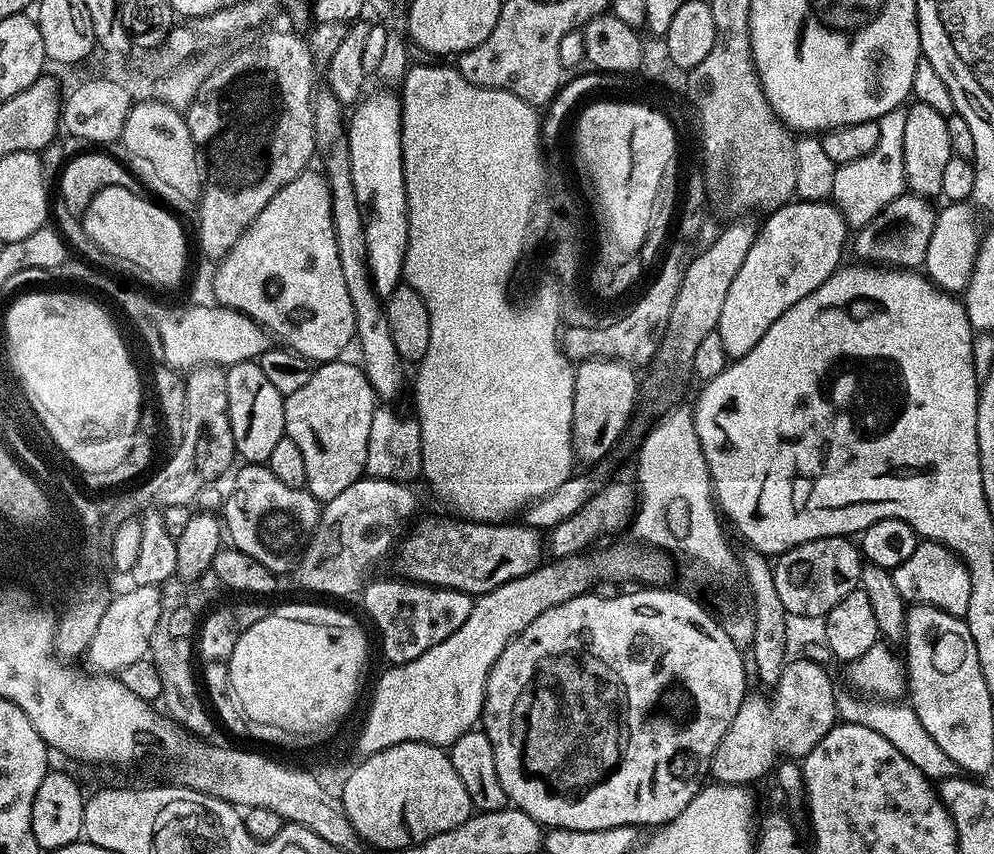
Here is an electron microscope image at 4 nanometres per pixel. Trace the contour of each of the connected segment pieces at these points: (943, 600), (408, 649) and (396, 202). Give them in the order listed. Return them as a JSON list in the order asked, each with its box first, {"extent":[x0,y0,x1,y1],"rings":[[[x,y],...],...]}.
[{"extent":[891,539,972,618],"rings":[[[921,539],[917,543],[914,554],[902,562],[902,566],[891,569],[894,586],[898,586],[898,594],[909,605],[929,604],[938,606],[938,610],[946,610],[948,614],[963,618],[970,606],[970,590],[972,579],[968,567],[963,560],[937,540]]]},{"extent":[362,579,474,664],"rings":[[[373,579],[365,583],[362,597],[369,618],[380,631],[380,644],[384,647],[385,658],[392,664],[405,664],[426,654],[430,646],[438,646],[442,638],[450,638],[450,634],[454,634],[454,630],[458,630],[458,626],[470,618],[474,600],[467,592],[460,592],[457,588],[436,588],[433,584],[395,579]]]},{"extent":[346,91,408,298],"rings":[[[380,91],[384,92],[376,92],[373,96],[365,95],[362,102],[351,109],[350,119],[346,124],[346,139],[350,154],[350,178],[354,178],[354,194],[358,194],[358,202],[364,209],[368,269],[378,296],[387,298],[401,284],[404,275],[404,259],[408,245],[408,203],[402,162],[402,100],[397,93],[396,96],[392,93],[395,91]]]}]

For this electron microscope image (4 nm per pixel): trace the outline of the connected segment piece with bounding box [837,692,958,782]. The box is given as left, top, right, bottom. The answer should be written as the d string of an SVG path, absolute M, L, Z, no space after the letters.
M852 692L849 693L841 693L837 697L837 715L843 723L858 724L867 726L870 730L877 730L878 734L882 734L910 762L913 762L914 766L918 767L918 770L922 770L925 777L934 782L957 775L956 764L942 751L942 748L938 746L938 742L935 742L934 738L931 738L930 734L923 729L922 722L919 721L918 716L914 714L909 705L904 704L902 706L903 703L897 701L887 701Z

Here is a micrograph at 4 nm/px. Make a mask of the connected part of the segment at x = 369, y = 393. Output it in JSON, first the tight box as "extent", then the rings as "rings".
{"extent":[284,358,378,502],"rings":[[[337,358],[321,363],[306,386],[284,398],[284,431],[302,449],[308,493],[321,502],[338,498],[346,486],[365,475],[370,422],[378,406],[378,397],[363,367],[346,361]]]}

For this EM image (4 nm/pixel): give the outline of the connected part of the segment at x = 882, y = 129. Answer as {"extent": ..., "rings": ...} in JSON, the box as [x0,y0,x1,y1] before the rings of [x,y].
{"extent":[831,107,906,230],"rings":[[[903,107],[882,114],[876,121],[878,142],[866,158],[857,158],[855,162],[839,165],[834,174],[834,186],[831,199],[844,214],[848,227],[852,230],[865,228],[870,221],[878,218],[894,198],[906,190],[905,131],[906,111]]]}

